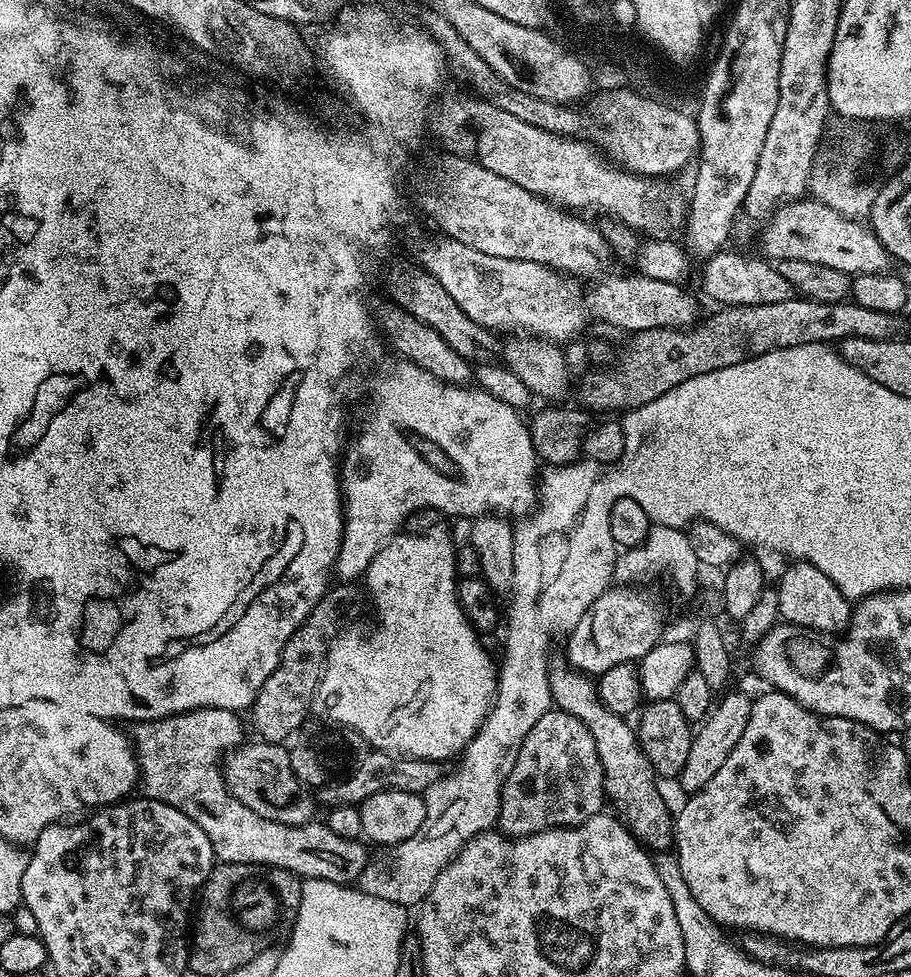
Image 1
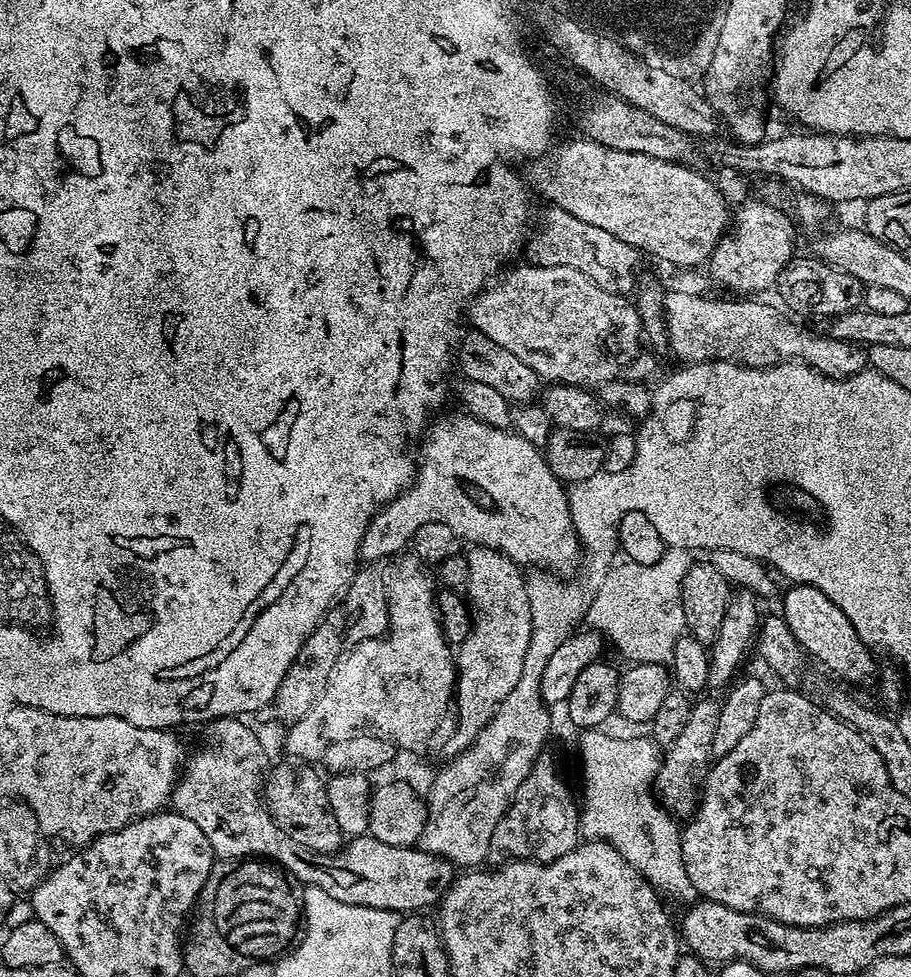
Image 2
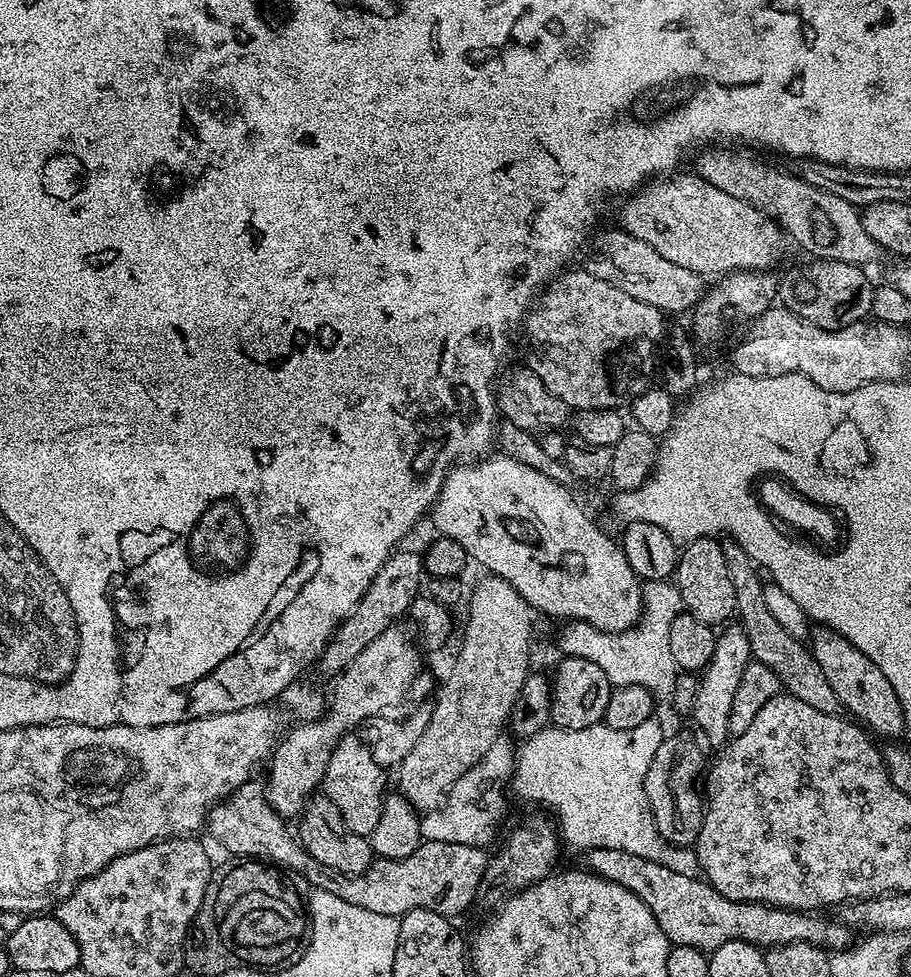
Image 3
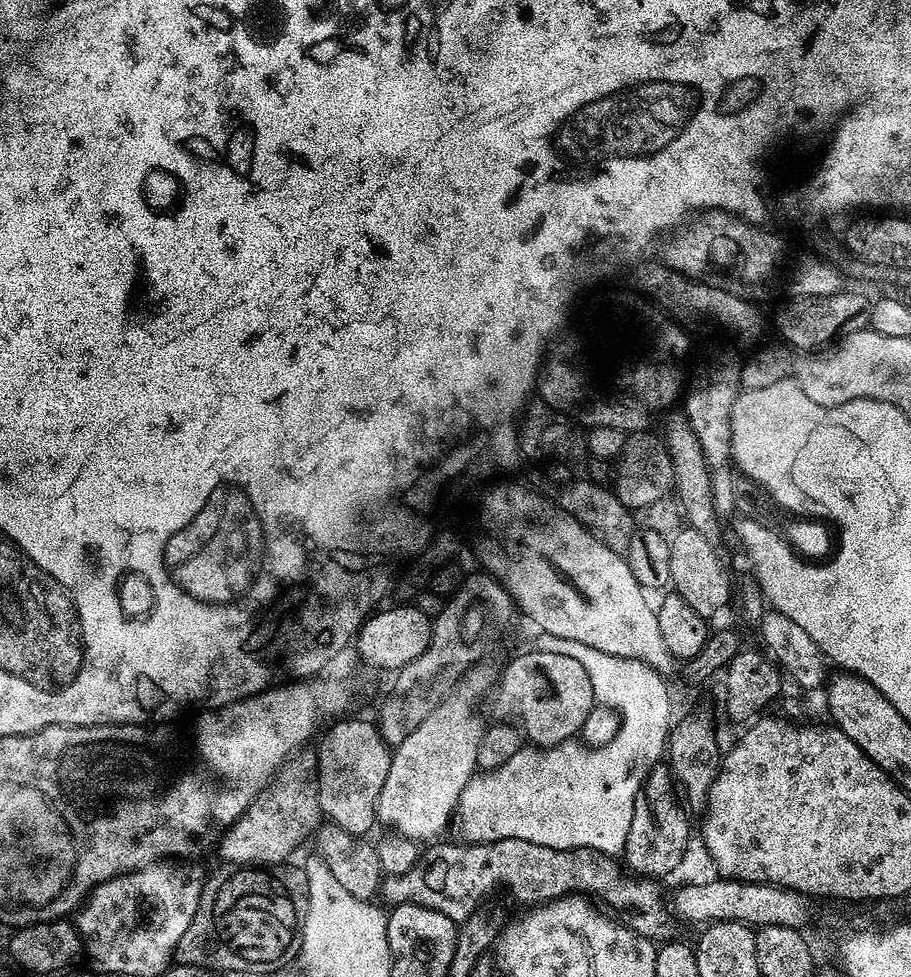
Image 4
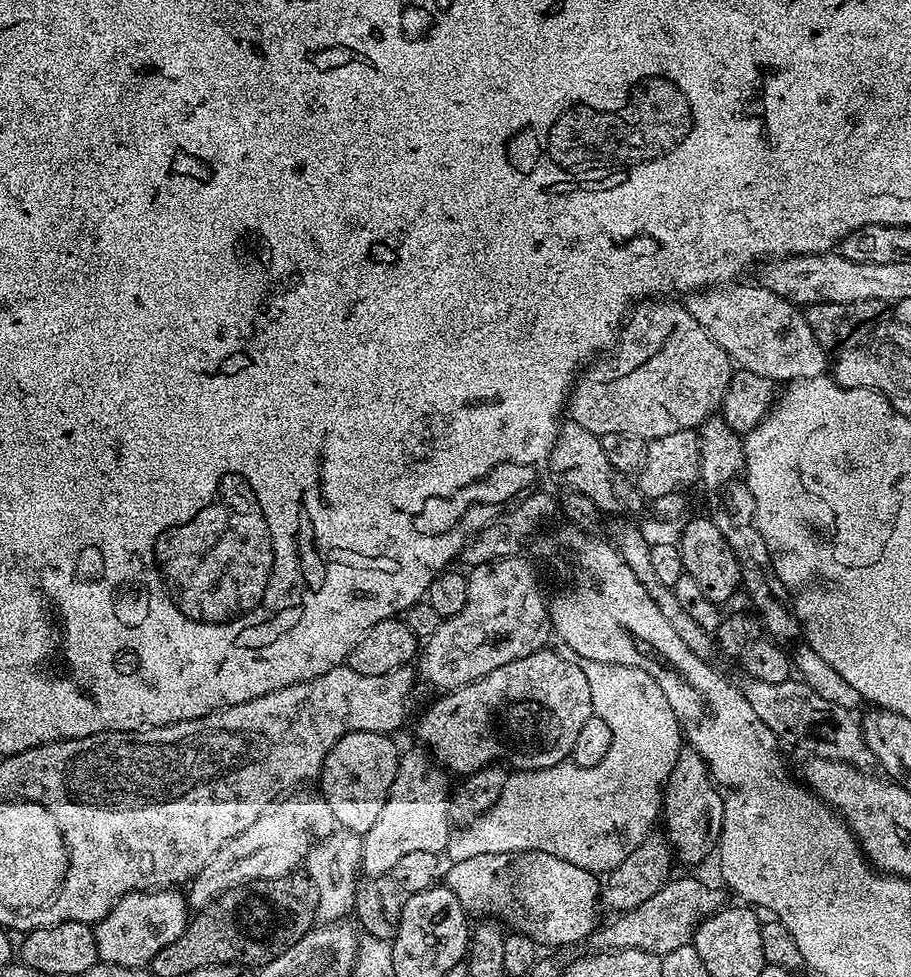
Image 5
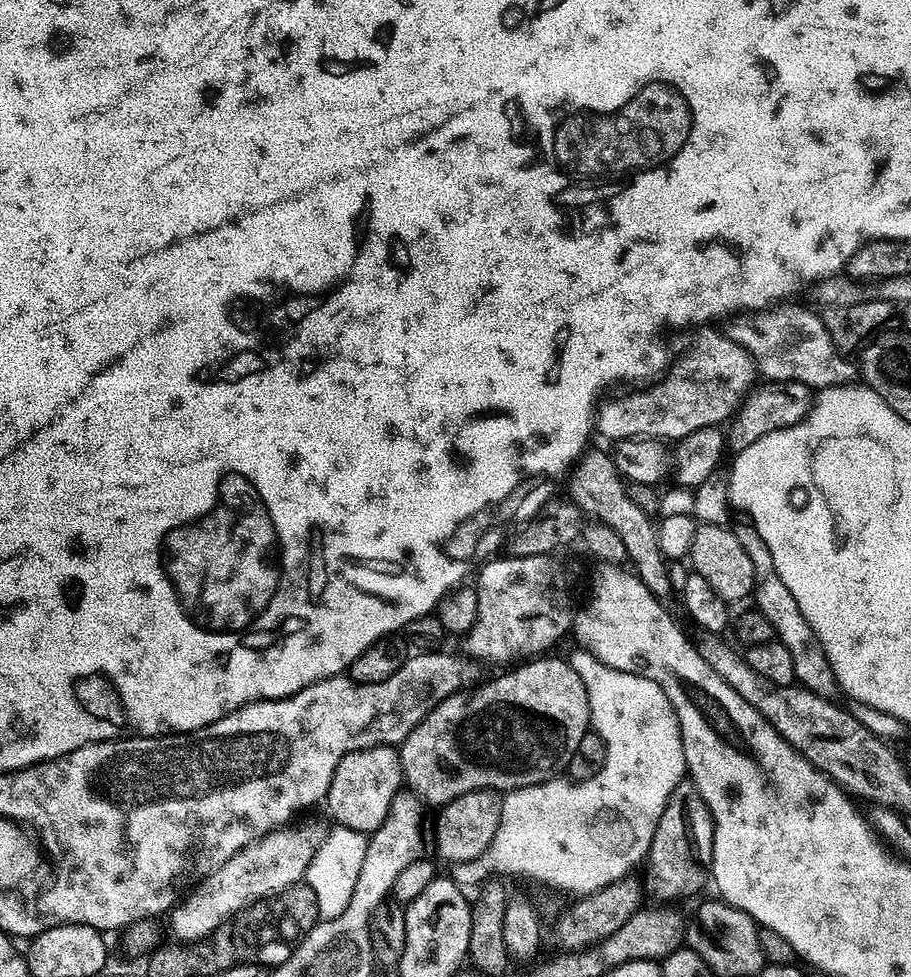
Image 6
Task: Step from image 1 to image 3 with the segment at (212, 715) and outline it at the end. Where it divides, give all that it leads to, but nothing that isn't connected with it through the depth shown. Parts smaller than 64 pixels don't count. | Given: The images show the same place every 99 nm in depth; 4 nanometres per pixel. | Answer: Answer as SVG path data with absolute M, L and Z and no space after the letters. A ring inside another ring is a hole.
M249 778L241 788L234 789L208 810L206 832L226 851L233 852L233 857L263 858L273 865L287 868L293 874L299 874L305 881L308 879L316 888L325 888L330 894L338 894L338 898L354 906L362 906L362 910L397 918L419 908L456 918L459 912L471 906L475 896L477 899L482 874L490 859L484 848L424 840L414 854L397 860L376 858L362 875L343 876L340 872L323 868L300 845L299 839L293 833L292 836L288 833L284 825L287 823L268 804L265 781L256 779Z

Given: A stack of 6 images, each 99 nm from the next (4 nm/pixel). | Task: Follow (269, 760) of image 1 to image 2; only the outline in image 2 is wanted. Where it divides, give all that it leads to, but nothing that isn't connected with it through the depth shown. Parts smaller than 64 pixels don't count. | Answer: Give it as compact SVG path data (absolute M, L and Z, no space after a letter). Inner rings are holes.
M280 764L267 773L262 784L264 807L274 818L274 822L294 842L310 846L315 852L338 852L345 843L346 837L341 832L338 822L334 822L334 810L330 810L330 798L325 777L315 772L315 767L300 766L295 772L288 764Z

